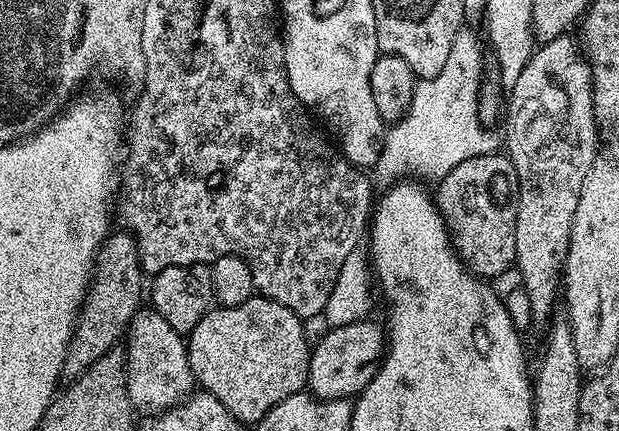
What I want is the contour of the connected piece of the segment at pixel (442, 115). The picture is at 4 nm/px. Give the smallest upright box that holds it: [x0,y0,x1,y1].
[373,27,501,183]

